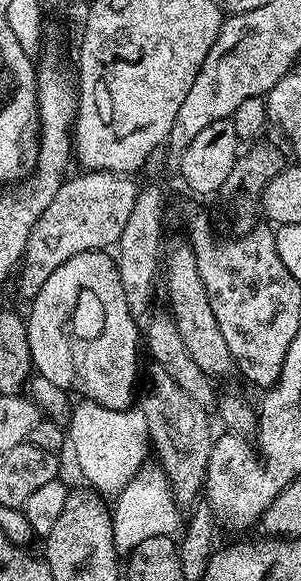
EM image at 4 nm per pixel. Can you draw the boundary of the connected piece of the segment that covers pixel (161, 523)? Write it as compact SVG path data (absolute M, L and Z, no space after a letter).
M159 465L141 466L139 472L126 484L126 488L115 495L114 502L116 506L112 510L112 535L121 555L131 554L134 548L138 548L138 544L142 544L142 540L150 540L150 536L172 536L177 533L175 530L181 509L172 495L171 484L167 482Z

